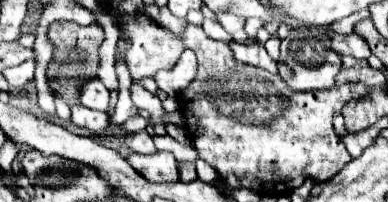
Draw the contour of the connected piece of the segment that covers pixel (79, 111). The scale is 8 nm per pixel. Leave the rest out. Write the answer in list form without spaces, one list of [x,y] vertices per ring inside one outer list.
[[[72,106],[72,122],[80,128],[88,128],[94,134],[104,134],[110,126],[108,122],[108,114],[98,112],[98,110],[90,110],[86,106]]]

